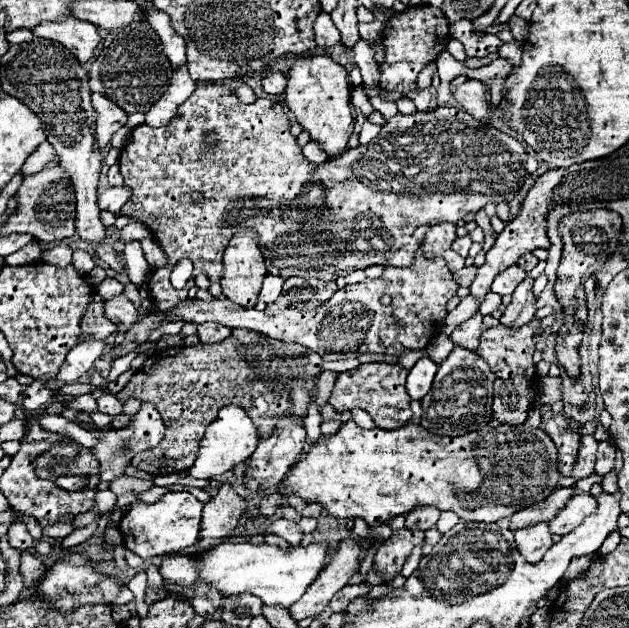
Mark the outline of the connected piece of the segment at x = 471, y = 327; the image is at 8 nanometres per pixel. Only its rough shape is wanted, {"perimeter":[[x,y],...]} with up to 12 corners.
{"perimeter":[[482,314],[452,332],[454,344],[476,350],[482,330]]}

